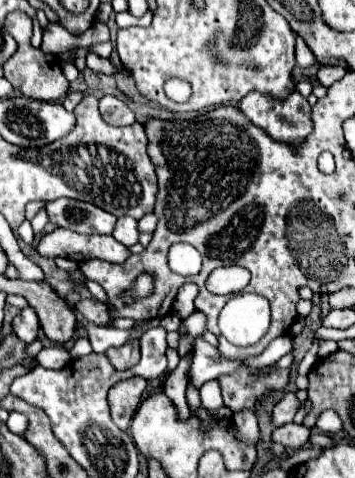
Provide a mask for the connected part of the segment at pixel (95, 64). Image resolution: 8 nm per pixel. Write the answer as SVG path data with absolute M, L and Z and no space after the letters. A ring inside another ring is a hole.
M89 51L86 55L86 66L95 72L106 75L116 75L118 73L110 59L100 57L92 51Z

